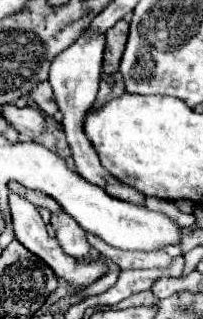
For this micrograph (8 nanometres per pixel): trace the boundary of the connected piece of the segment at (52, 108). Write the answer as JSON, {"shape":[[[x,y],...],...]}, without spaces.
{"shape":[[[48,82],[38,84],[30,94],[34,96],[34,102],[38,104],[38,108],[40,108],[44,114],[48,114],[50,118],[58,112],[58,104],[56,104],[56,100],[54,100],[54,92],[52,92],[52,88],[50,88]]]}

